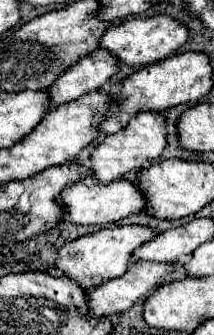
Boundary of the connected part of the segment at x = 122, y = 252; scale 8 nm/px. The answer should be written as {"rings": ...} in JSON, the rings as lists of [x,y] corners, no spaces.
{"rings":[[[115,225],[99,229],[95,233],[83,235],[71,243],[65,243],[57,255],[57,267],[71,279],[75,279],[83,289],[97,287],[109,279],[121,277],[133,263],[133,251],[143,243],[151,241],[157,233],[141,225]]]}

